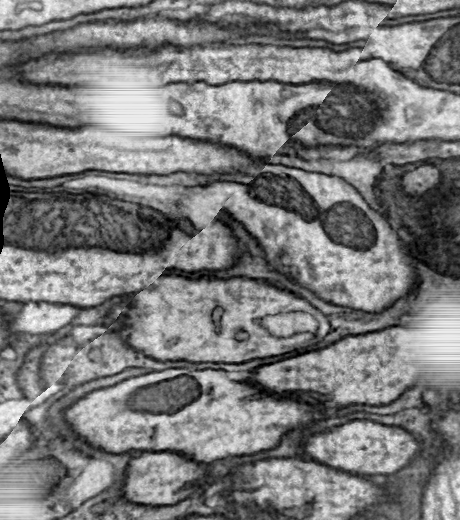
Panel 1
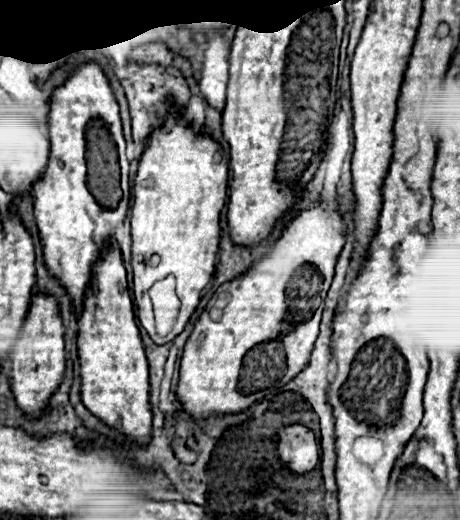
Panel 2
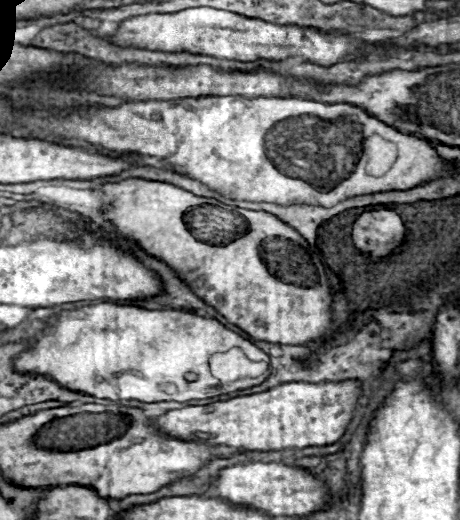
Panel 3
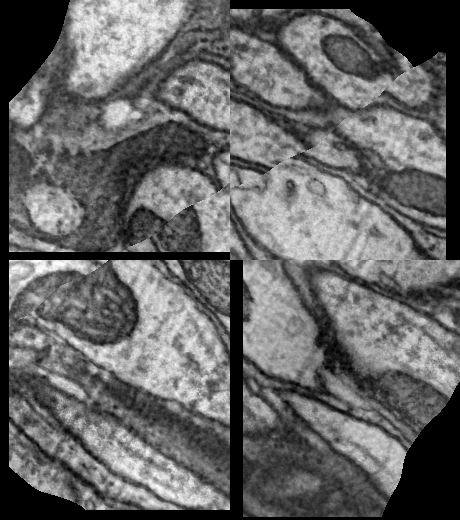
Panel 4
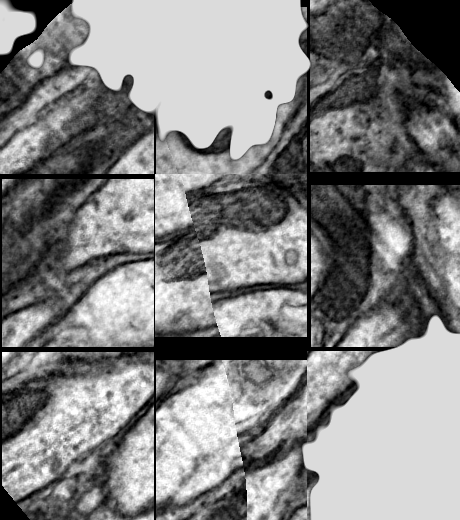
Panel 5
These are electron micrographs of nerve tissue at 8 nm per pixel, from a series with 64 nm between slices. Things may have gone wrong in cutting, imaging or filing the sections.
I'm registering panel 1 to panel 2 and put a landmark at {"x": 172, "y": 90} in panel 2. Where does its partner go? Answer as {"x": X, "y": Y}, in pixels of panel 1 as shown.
{"x": 53, "y": 356}

